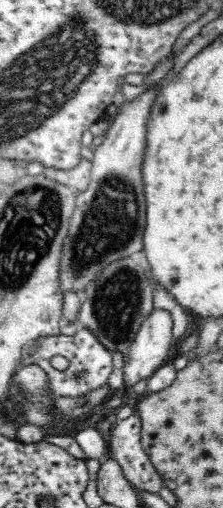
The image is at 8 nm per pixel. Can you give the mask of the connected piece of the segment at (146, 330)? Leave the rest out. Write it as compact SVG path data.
M153 308L150 315L144 319L144 323L138 330L138 335L134 343L130 346L127 355L128 363L123 367L124 385L134 385L142 379L149 378L164 363L164 359L170 353L170 347L173 345L173 320L170 312L164 308Z

